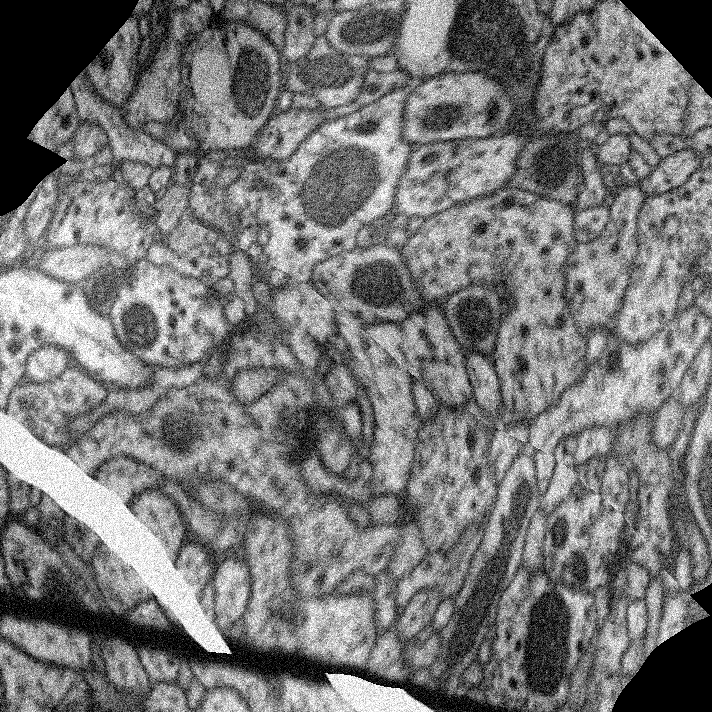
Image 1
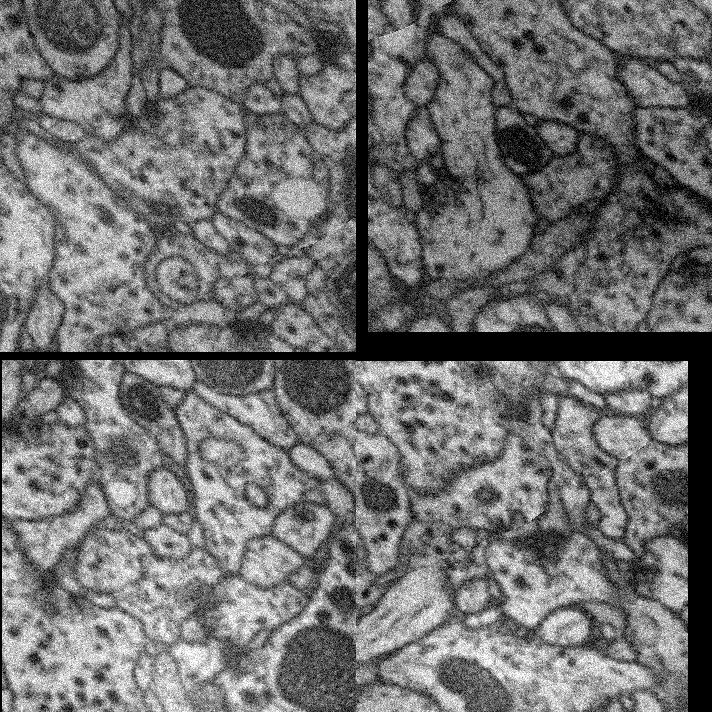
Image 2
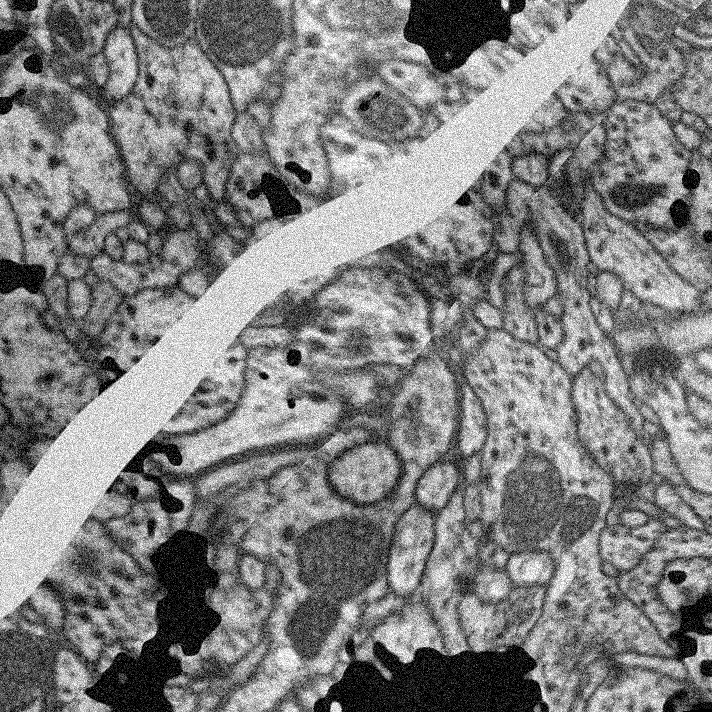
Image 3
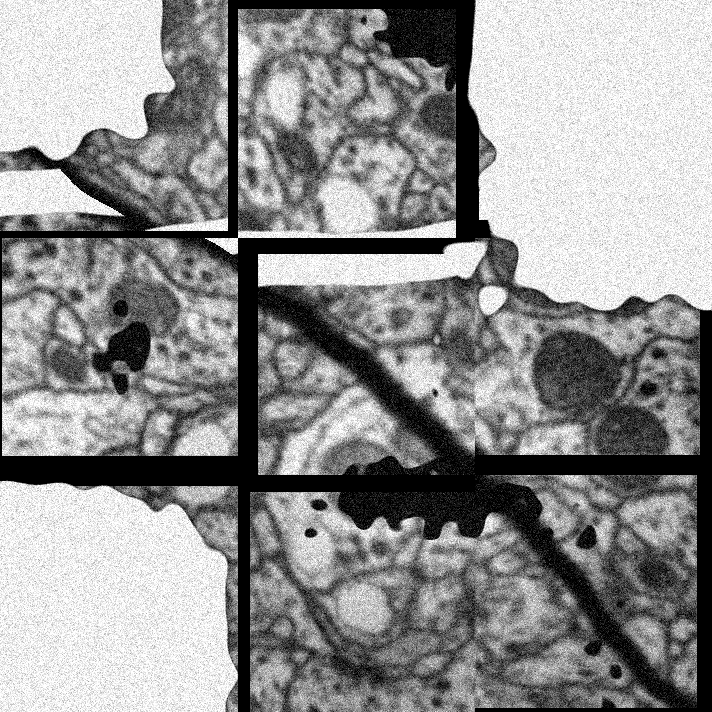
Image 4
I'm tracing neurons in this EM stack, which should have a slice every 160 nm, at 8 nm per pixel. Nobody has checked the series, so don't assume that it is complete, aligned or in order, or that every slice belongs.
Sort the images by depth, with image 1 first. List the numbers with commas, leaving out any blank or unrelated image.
1, 3, 4, 2

